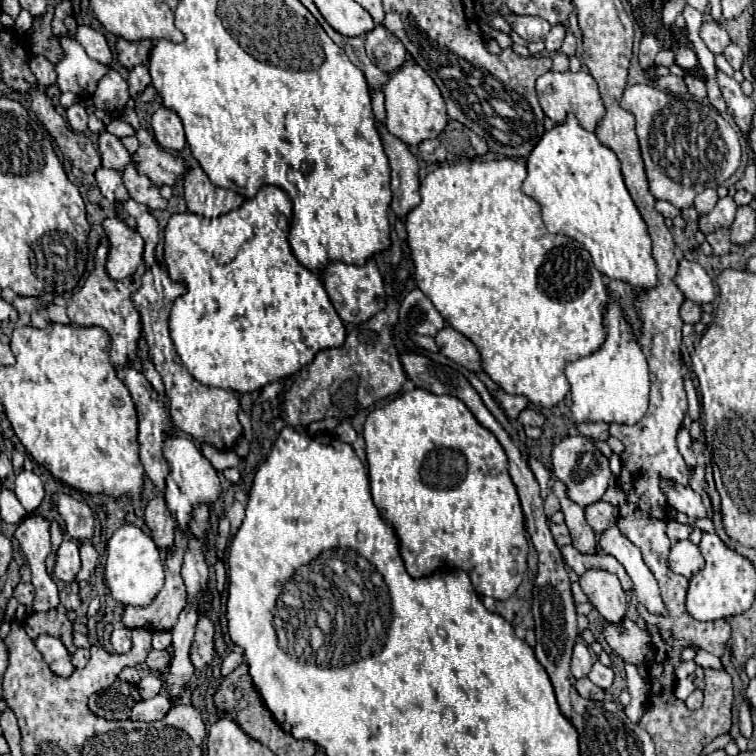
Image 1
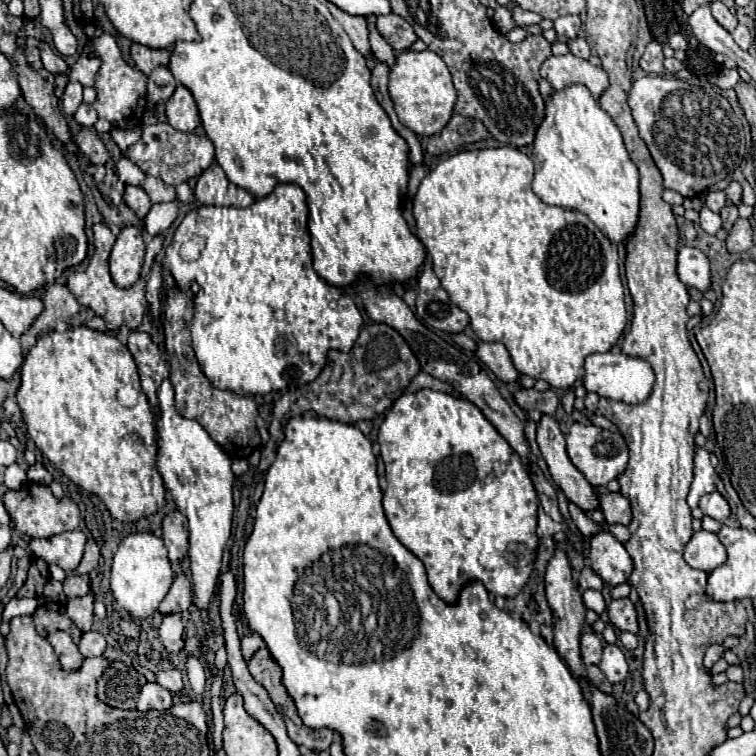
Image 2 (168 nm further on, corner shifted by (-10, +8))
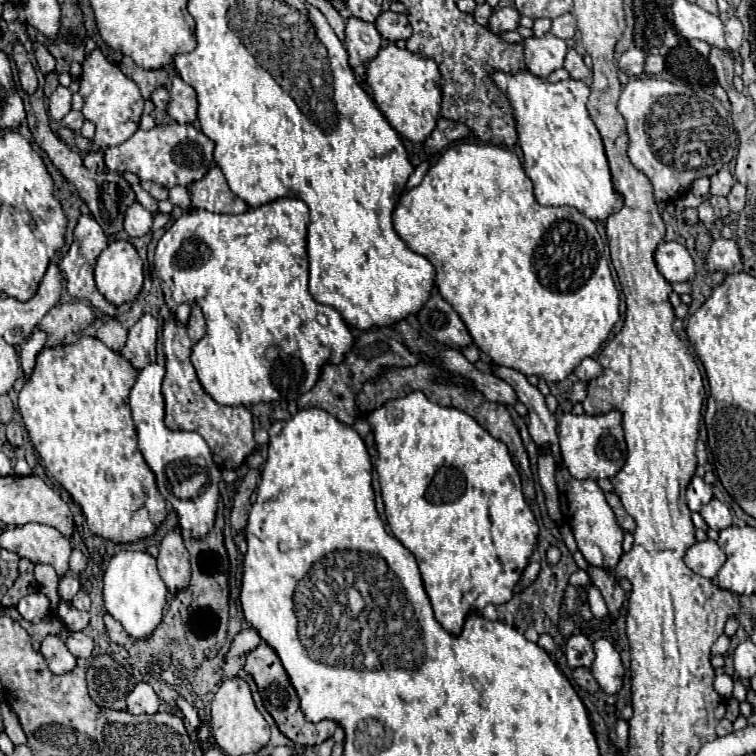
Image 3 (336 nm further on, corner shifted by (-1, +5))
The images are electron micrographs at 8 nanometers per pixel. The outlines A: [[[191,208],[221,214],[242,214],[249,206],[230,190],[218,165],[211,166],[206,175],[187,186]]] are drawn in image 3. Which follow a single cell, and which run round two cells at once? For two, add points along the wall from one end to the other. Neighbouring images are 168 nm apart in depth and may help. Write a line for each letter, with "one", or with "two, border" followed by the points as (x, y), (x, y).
A: one

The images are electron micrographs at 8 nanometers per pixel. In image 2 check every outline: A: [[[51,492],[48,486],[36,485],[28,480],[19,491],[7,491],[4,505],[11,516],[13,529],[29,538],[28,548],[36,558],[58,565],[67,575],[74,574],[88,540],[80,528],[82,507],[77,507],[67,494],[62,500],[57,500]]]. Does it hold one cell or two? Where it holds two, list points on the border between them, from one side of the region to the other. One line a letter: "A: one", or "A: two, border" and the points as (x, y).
A: two, border (80, 529), (74, 528), (50, 537), (35, 537), (30, 540)

